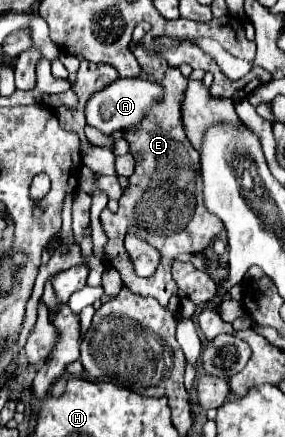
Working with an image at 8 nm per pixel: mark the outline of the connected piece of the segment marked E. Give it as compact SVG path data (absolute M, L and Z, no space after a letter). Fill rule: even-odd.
M140 22L132 34L132 52L140 66L146 70L146 78L162 84L166 88L164 100L154 106L138 132L126 130L126 140L130 142L130 152L136 158L134 174L130 176L130 188L124 190L118 212L104 210L100 220L108 234L108 262L120 272L122 282L136 294L154 296L160 304L168 304L168 300L178 294L178 286L172 278L172 264L178 254L184 252L202 252L220 232L224 232L222 220L212 212L206 212L202 204L202 170L200 170L200 154L186 140L186 130L182 128L182 100L186 96L188 78L182 76L178 68L170 68L160 54L146 54L142 46L136 46L144 32L150 28L148 22ZM130 226L136 226L136 234L144 238L148 244L158 248L160 266L152 278L126 278L122 272L122 254L124 254L124 236Z

